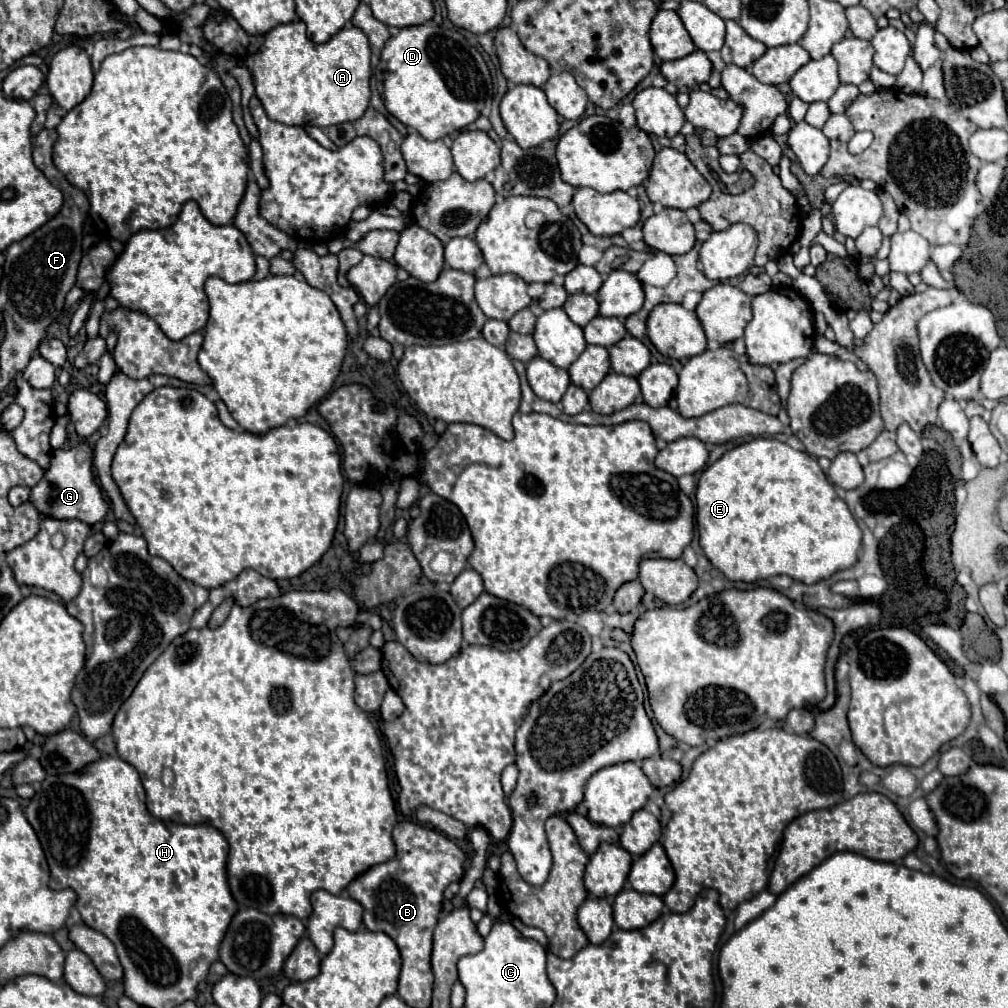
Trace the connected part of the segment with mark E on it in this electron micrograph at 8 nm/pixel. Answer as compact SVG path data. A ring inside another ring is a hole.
M757 437L757 439L751 439L731 451L727 451L719 461L715 461L713 465L709 465L701 477L699 477L699 483L697 483L697 529L699 529L699 543L707 555L707 559L713 563L713 567L717 567L725 579L729 581L745 581L745 583L755 583L755 581L761 581L761 579L769 579L769 577L775 577L775 575L789 575L793 577L795 581L803 581L807 585L813 585L817 581L823 581L823 579L829 579L831 575L835 575L837 571L843 571L843 569L849 569L857 563L857 555L859 555L859 549L861 549L861 529L855 521L855 517L851 515L847 503L843 499L837 497L833 485L827 481L825 473L821 471L821 467L817 465L817 459L811 457L809 453L803 453L803 451L795 451L791 449L787 443L781 443L777 439L769 439L769 437Z

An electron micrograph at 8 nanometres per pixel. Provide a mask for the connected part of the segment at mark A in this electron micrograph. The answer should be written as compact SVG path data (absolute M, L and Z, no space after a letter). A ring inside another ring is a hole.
M293 21L285 25L273 27L267 35L259 51L253 55L253 69L251 69L255 95L263 103L263 109L269 119L285 123L285 125L317 125L317 127L331 127L347 121L359 119L371 99L371 49L367 35L357 27L343 27L335 37L327 43L317 45L305 35L305 23Z

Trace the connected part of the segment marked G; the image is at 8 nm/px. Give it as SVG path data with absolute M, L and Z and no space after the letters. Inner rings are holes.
M81 443L71 449L55 449L43 479L35 487L31 487L29 501L41 515L51 519L79 519L87 525L103 521L103 517L109 511L109 503L101 487L95 483L91 465L93 465L93 449L87 443Z

